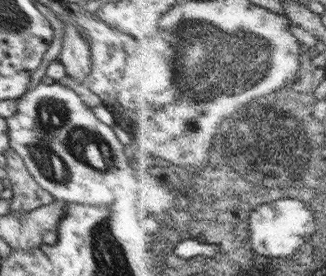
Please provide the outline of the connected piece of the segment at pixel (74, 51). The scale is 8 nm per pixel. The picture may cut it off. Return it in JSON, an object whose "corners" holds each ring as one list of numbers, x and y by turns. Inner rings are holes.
{"corners":[[65,21,63,34,63,50,58,60,65,66,67,76,84,83,86,76,91,72,90,46,83,40,80,32,70,22]]}

